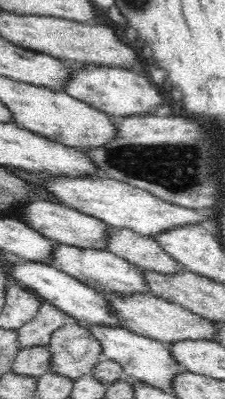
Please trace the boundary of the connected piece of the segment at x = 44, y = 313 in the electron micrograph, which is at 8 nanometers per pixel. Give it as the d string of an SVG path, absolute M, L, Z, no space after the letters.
M45 302L29 322L16 329L19 348L47 345L55 330L71 322L73 319L66 312Z

